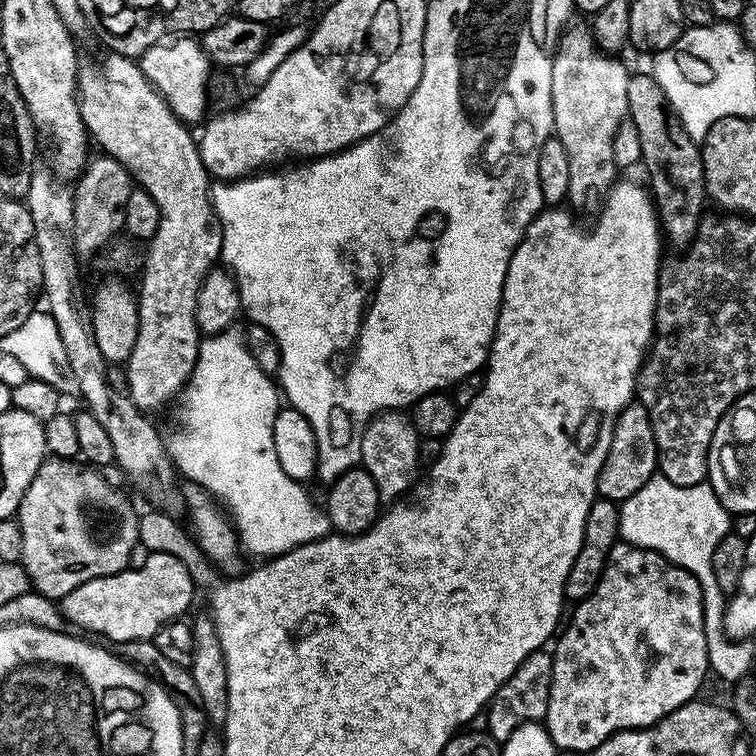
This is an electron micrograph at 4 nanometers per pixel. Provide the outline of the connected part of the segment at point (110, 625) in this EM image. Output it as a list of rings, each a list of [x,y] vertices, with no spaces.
[[[154,552],[145,557],[141,568],[133,567],[94,578],[70,590],[70,594],[66,594],[58,604],[65,621],[69,625],[77,624],[88,632],[97,632],[108,642],[121,644],[131,640],[152,640],[167,620],[183,617],[184,611],[192,604],[194,577],[176,556],[168,552]]]

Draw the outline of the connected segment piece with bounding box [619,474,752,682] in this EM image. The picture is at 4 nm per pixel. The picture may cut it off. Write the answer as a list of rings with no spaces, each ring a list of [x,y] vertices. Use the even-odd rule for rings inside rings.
[[[654,475],[634,495],[620,504],[620,535],[619,539],[626,544],[633,544],[635,548],[649,548],[662,554],[672,564],[685,568],[694,578],[698,578],[700,589],[704,595],[704,633],[708,647],[708,666],[711,675],[721,676],[724,680],[739,682],[749,675],[752,668],[752,648],[748,642],[733,642],[724,633],[724,605],[725,593],[720,591],[718,582],[714,582],[712,569],[712,555],[714,546],[722,542],[722,538],[730,532],[730,513],[722,506],[722,502],[714,494],[712,485],[705,482],[694,486],[678,486],[662,475]]]

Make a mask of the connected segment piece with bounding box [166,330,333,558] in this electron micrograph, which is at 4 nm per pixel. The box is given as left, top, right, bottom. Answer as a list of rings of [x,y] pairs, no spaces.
[[[229,330],[226,332],[219,332],[216,336],[204,336],[203,339],[201,339],[200,342],[200,349],[198,350],[198,358],[196,359],[196,365],[194,366],[194,370],[192,371],[192,376],[189,378],[188,383],[185,384],[183,392],[180,393],[178,397],[178,405],[180,404],[180,425],[177,426],[176,429],[173,430],[172,433],[167,433],[166,436],[166,447],[168,450],[168,456],[171,458],[173,464],[176,466],[176,471],[179,473],[181,477],[184,476],[186,479],[188,479],[188,482],[191,482],[195,487],[203,488],[205,492],[208,493],[209,496],[213,498],[218,498],[219,503],[223,505],[223,507],[226,509],[227,515],[230,517],[232,522],[232,527],[236,529],[236,535],[240,541],[241,549],[245,553],[248,552],[252,556],[264,556],[260,558],[271,558],[273,556],[281,556],[284,552],[289,552],[292,548],[296,548],[299,546],[299,544],[309,544],[310,542],[314,542],[315,540],[321,540],[323,536],[329,535],[333,531],[332,523],[330,522],[330,518],[328,517],[327,511],[323,507],[320,508],[318,505],[315,504],[314,501],[312,501],[312,496],[310,493],[307,492],[305,485],[301,483],[299,480],[291,480],[289,476],[286,474],[286,470],[282,470],[282,466],[278,466],[278,454],[274,454],[274,418],[280,413],[280,409],[282,407],[282,396],[281,393],[278,391],[277,385],[274,383],[273,377],[267,376],[265,372],[261,370],[261,368],[258,366],[258,362],[254,362],[254,358],[250,354],[250,350],[248,349],[247,344],[244,342],[243,335],[238,331],[236,333],[236,330]]]

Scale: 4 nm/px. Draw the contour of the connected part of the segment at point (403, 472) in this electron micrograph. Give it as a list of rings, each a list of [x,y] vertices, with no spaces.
[[[385,410],[377,412],[367,424],[358,439],[360,464],[374,478],[374,486],[378,486],[381,501],[395,502],[411,489],[418,479],[416,468],[421,467],[418,446],[422,439],[416,427],[412,425],[412,417],[404,410]]]

